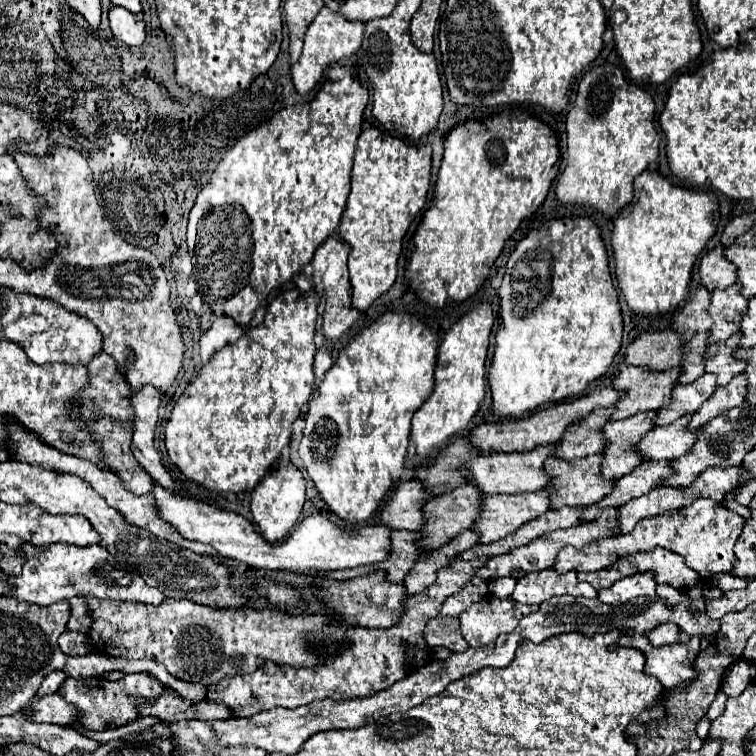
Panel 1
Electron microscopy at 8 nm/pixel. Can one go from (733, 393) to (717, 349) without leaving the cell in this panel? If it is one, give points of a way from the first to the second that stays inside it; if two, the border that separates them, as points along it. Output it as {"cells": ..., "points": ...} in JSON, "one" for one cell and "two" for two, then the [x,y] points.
{"cells":"two","points":[[718,386],[728,385],[729,381],[732,381],[732,378],[735,375],[744,372]]}

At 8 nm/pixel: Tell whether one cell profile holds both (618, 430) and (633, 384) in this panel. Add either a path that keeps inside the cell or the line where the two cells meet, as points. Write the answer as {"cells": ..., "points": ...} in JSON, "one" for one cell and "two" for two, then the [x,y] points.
{"cells":"two","points":[[612,420],[616,421],[628,419],[629,417],[633,417],[633,415],[638,415],[640,412],[643,411],[654,410],[656,412]]}

